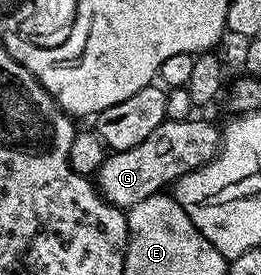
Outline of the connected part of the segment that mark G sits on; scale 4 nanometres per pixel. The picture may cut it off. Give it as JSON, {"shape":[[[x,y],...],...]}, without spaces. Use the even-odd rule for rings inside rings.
{"shape":[[[166,119],[147,135],[147,139],[143,139],[143,143],[127,151],[110,152],[95,174],[95,184],[101,196],[117,209],[128,211],[135,203],[143,203],[143,199],[162,192],[183,174],[195,171],[216,157],[221,148],[222,130],[209,121],[193,120]]]}

